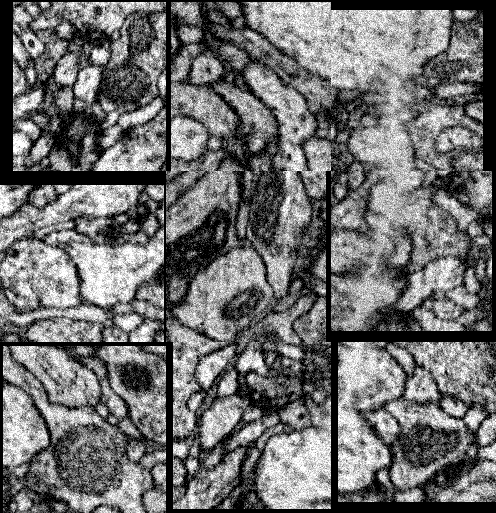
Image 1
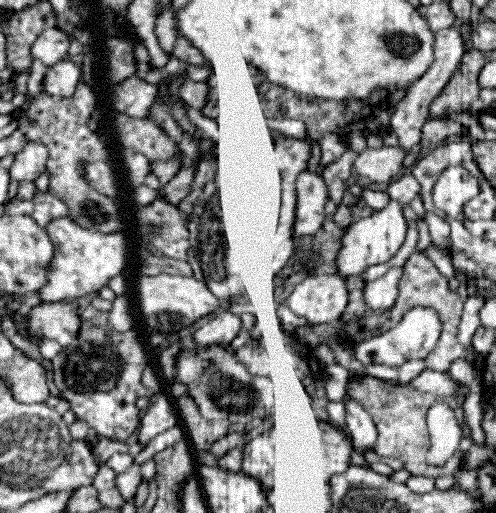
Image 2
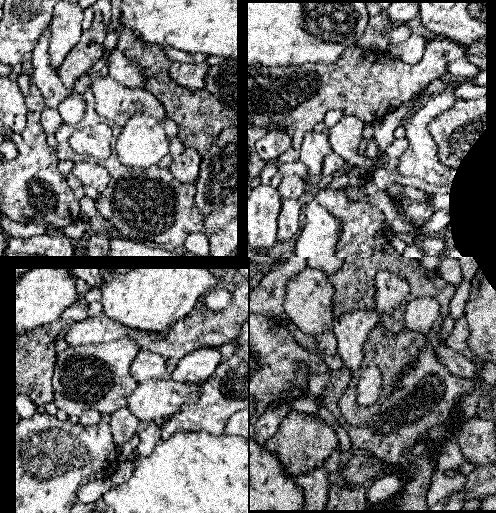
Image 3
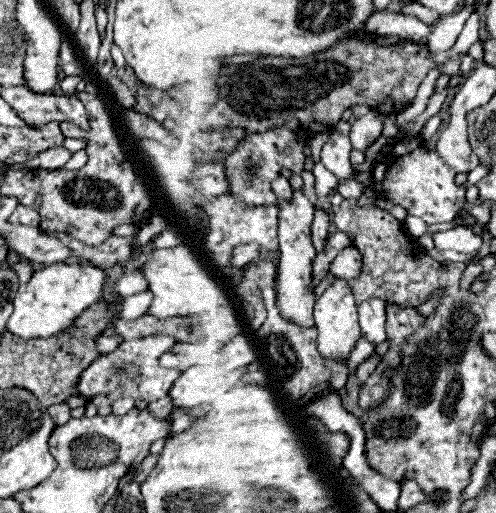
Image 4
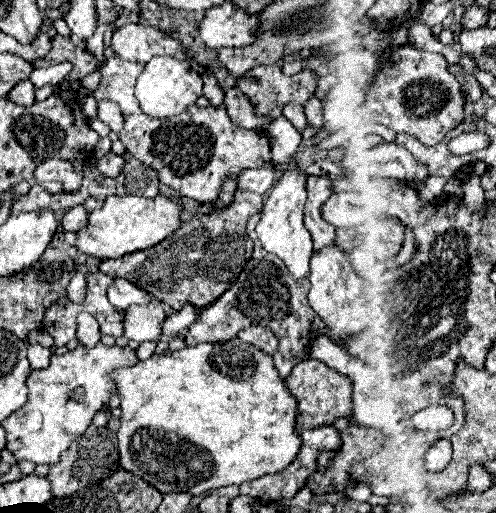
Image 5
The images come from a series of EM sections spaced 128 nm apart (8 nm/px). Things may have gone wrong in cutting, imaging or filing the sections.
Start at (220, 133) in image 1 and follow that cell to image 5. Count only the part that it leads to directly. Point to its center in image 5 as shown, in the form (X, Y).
(133, 42)

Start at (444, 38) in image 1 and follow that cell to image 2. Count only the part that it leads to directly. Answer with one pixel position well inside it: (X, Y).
(409, 117)

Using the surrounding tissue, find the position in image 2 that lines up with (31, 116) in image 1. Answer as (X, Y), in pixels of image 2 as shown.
(9, 99)

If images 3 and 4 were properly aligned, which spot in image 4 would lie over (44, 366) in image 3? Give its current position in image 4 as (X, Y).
(76, 364)

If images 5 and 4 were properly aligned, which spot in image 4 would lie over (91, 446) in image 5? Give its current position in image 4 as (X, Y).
(113, 510)

